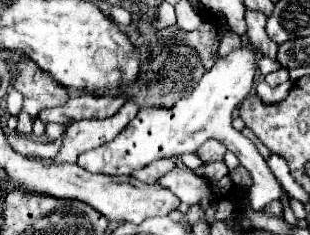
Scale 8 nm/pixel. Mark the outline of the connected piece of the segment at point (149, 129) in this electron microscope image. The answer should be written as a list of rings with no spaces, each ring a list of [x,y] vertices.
[[[248,45],[232,49],[226,57],[218,57],[214,67],[204,73],[204,77],[200,79],[196,89],[190,95],[182,97],[172,109],[158,109],[158,107],[140,109],[138,115],[134,117],[134,121],[130,121],[126,125],[126,129],[114,141],[78,157],[78,165],[90,173],[130,175],[132,171],[142,169],[150,161],[156,161],[162,157],[180,157],[184,153],[194,153],[206,139],[218,139],[238,157],[240,165],[244,165],[250,171],[254,183],[248,191],[248,199],[250,199],[250,207],[254,211],[260,211],[270,201],[282,199],[282,197],[286,197],[288,205],[290,205],[290,197],[282,189],[280,181],[274,177],[274,173],[268,167],[268,163],[264,161],[264,157],[256,151],[254,143],[232,127],[234,107],[242,99],[246,99],[252,89],[254,75],[258,71],[256,59],[258,59],[256,49],[248,47]]]

